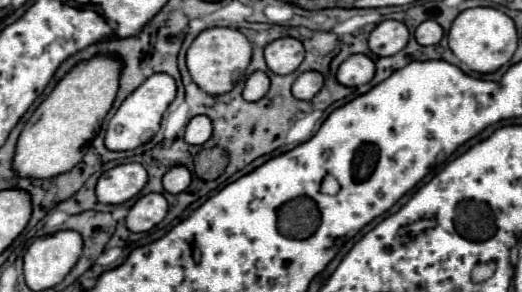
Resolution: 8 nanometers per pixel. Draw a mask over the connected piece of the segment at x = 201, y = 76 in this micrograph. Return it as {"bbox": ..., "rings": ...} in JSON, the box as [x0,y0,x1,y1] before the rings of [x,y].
{"bbox":[187,27,251,95],"rings":[[[211,27],[201,31],[195,41],[191,43],[187,51],[187,69],[193,77],[193,81],[209,95],[221,95],[225,91],[231,91],[233,85],[243,77],[249,61],[251,61],[251,43],[249,39],[239,31],[231,27]]]}

